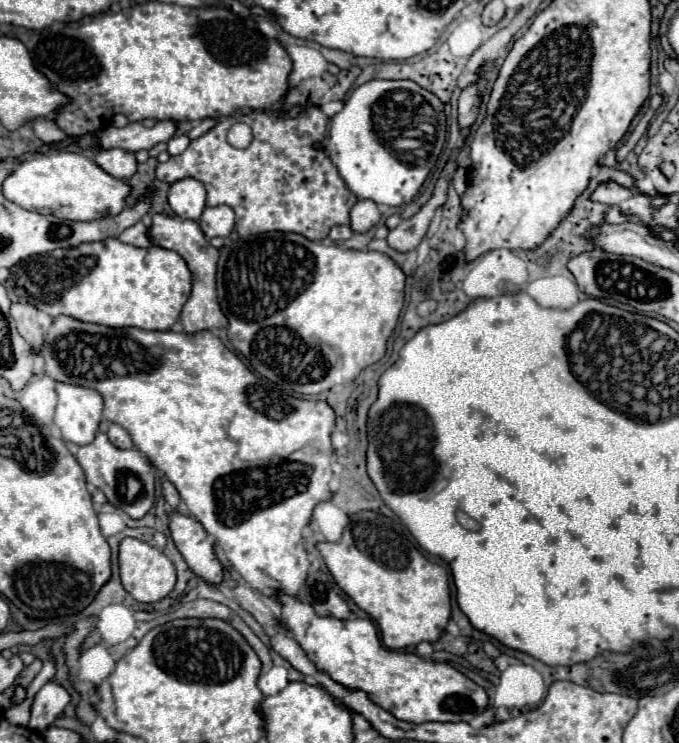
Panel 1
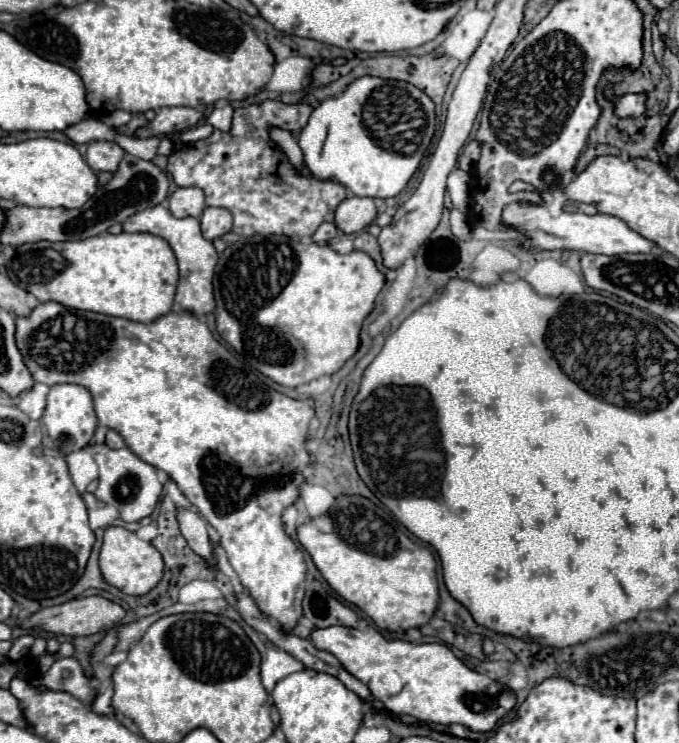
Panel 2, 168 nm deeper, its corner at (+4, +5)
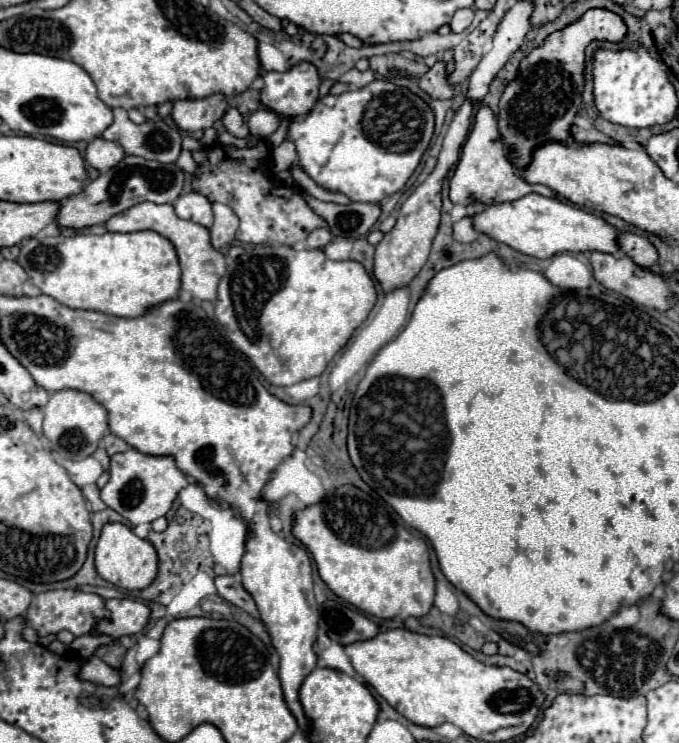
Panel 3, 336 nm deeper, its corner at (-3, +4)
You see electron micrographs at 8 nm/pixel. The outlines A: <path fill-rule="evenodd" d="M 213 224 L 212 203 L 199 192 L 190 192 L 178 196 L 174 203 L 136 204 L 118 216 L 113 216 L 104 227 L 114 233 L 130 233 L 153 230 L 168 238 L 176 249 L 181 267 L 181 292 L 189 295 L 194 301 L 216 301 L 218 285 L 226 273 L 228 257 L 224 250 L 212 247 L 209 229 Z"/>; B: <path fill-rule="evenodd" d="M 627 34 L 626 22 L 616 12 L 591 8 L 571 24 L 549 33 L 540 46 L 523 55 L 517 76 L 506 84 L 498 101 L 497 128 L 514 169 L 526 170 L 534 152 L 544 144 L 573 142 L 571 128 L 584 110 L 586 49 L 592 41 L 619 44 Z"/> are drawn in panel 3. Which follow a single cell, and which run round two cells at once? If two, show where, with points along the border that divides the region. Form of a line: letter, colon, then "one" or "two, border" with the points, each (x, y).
A: two, border (173, 203), (173, 210), (179, 217), (190, 219), (209, 228)
B: one

